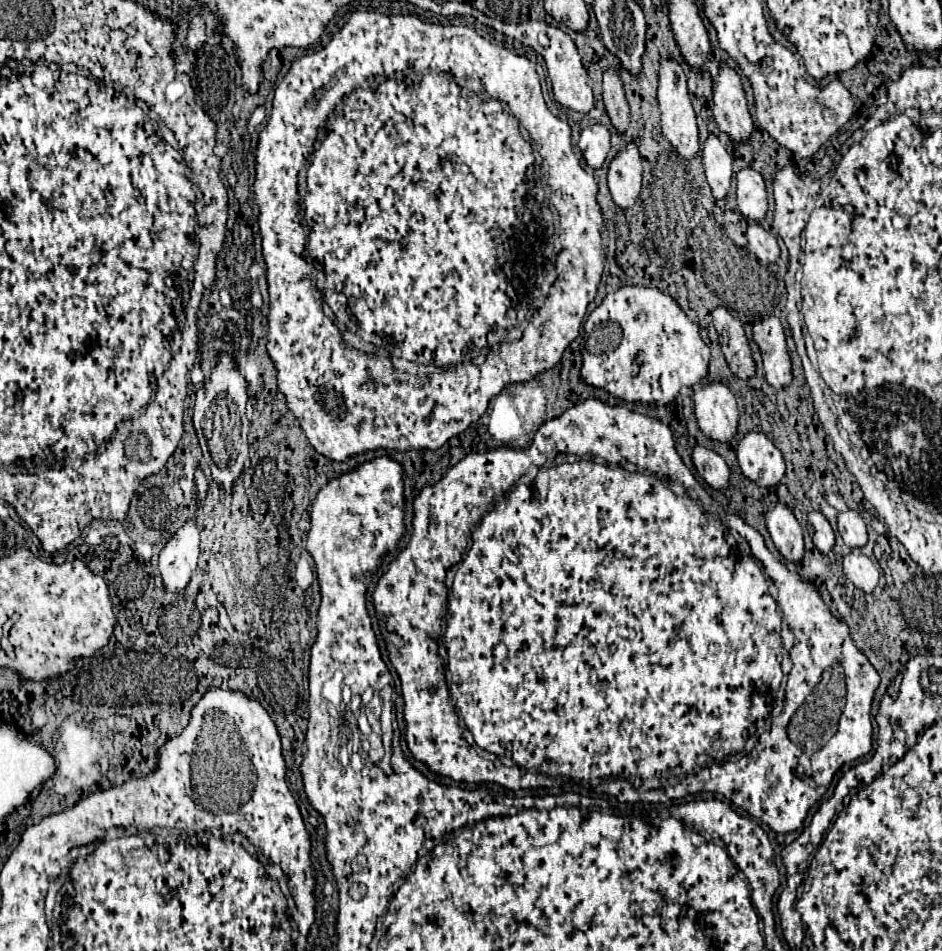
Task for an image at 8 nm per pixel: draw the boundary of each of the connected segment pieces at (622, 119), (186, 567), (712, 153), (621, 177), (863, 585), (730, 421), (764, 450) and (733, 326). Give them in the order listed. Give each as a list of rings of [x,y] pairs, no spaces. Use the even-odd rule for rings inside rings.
[[[608,67],[604,71],[602,97],[604,97],[604,105],[606,105],[606,111],[608,111],[612,125],[620,133],[626,133],[628,121],[630,121],[630,109],[628,109],[628,101],[626,101],[626,95],[624,95],[622,79],[618,75],[618,69],[614,69],[614,67]]]
[[[196,519],[186,521],[160,551],[160,573],[168,591],[182,591],[198,565],[200,531]]]
[[[710,133],[702,147],[702,163],[706,171],[706,179],[712,187],[712,195],[716,199],[726,199],[732,179],[732,159],[724,145],[720,143],[718,135]]]
[[[638,141],[626,143],[612,159],[608,169],[608,187],[620,209],[634,205],[642,187],[642,157],[638,151]]]
[[[852,549],[848,555],[844,555],[844,575],[862,591],[870,593],[878,585],[878,569],[874,563],[862,555],[858,549]]]
[[[708,381],[702,389],[694,391],[694,413],[696,413],[696,421],[698,427],[716,441],[730,441],[736,433],[736,425],[738,425],[738,403],[732,395],[732,391],[728,389],[728,385],[724,385],[722,381]]]
[[[746,433],[736,449],[742,473],[760,487],[774,487],[784,477],[784,459],[776,445],[762,433]]]
[[[716,307],[712,311],[714,327],[720,335],[720,347],[726,355],[726,361],[732,369],[732,373],[740,379],[748,379],[754,375],[754,361],[752,353],[744,335],[742,321],[732,317],[726,307]]]

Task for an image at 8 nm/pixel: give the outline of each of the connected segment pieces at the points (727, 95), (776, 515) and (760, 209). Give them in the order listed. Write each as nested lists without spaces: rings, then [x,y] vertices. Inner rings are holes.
[[[720,63],[720,71],[714,79],[712,91],[712,113],[720,131],[724,131],[730,139],[746,141],[754,125],[748,113],[746,93],[740,75],[726,63]]]
[[[774,503],[774,507],[766,513],[766,527],[774,545],[786,559],[790,561],[802,559],[804,555],[802,527],[786,503]]]
[[[744,167],[736,173],[736,181],[738,181],[736,201],[740,213],[750,221],[764,219],[768,209],[768,193],[762,175],[752,167]]]

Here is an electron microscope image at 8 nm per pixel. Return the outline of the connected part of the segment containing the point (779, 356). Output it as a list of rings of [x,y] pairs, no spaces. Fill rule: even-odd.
[[[766,317],[752,327],[752,337],[762,353],[766,381],[776,389],[788,385],[792,379],[792,363],[782,323],[776,317]]]

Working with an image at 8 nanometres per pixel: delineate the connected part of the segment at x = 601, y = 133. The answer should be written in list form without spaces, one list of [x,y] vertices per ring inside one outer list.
[[[600,123],[586,127],[580,135],[578,149],[582,151],[582,155],[590,167],[602,167],[602,163],[610,151],[610,131]]]

